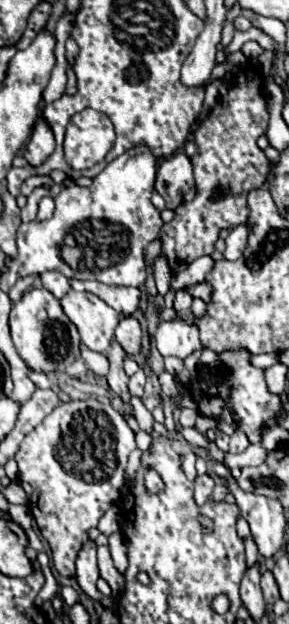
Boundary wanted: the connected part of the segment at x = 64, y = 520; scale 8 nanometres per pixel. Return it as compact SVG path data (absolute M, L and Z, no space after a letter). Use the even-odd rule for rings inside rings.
M68 401L56 407L36 429L32 429L16 453L16 463L20 469L20 481L26 481L34 487L30 495L30 511L38 523L42 537L52 549L52 563L62 577L76 577L76 557L88 541L88 529L98 527L100 517L114 505L124 485L124 469L130 451L136 449L134 431L128 427L126 419L104 405L98 411L96 405L86 401Z

